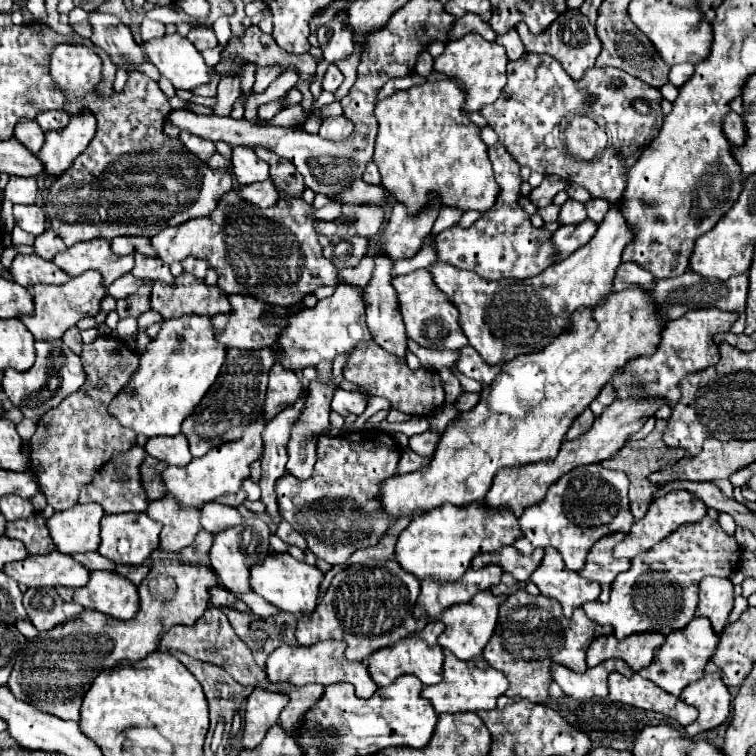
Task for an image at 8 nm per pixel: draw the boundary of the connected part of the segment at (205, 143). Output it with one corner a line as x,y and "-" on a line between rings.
181,132
181,142
183,142
183,146
191,152
191,154
195,154
199,160
203,160
203,162
207,162
213,154
215,154
215,144
211,142
211,140
203,140
203,138
199,138
199,136
191,136
189,132

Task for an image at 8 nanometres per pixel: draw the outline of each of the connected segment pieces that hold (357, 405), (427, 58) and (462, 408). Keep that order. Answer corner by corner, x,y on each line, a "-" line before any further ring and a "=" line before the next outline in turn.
335,390
333,400
331,400
331,410
335,410
341,416
349,414
361,414
365,410
367,402
359,392
347,392
347,390
=
423,50
419,54
419,60
417,60
417,66
415,66
415,72
421,74
421,76
427,76
431,70
433,70
434,59
431,58
431,54
427,50
=
463,392
463,394
459,394
459,398
457,398
457,402
455,402
455,408
457,408
459,412
467,412
467,410
471,410
477,402
479,402
479,394

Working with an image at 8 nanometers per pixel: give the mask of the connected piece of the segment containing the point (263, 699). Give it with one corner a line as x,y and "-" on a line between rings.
261,688
251,692
245,706
245,722
241,734
243,748
255,748
265,738
265,732
279,722
279,714
287,702
289,700
285,694
267,692

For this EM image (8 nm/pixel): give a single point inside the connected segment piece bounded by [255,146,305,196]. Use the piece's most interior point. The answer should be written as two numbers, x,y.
283,172

